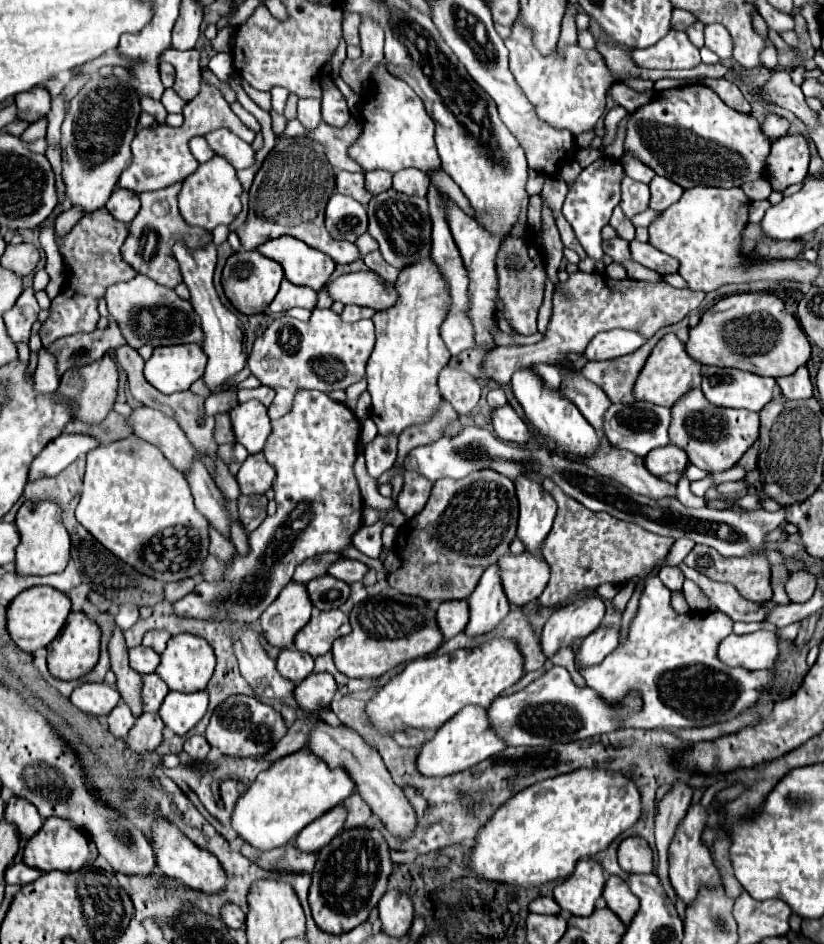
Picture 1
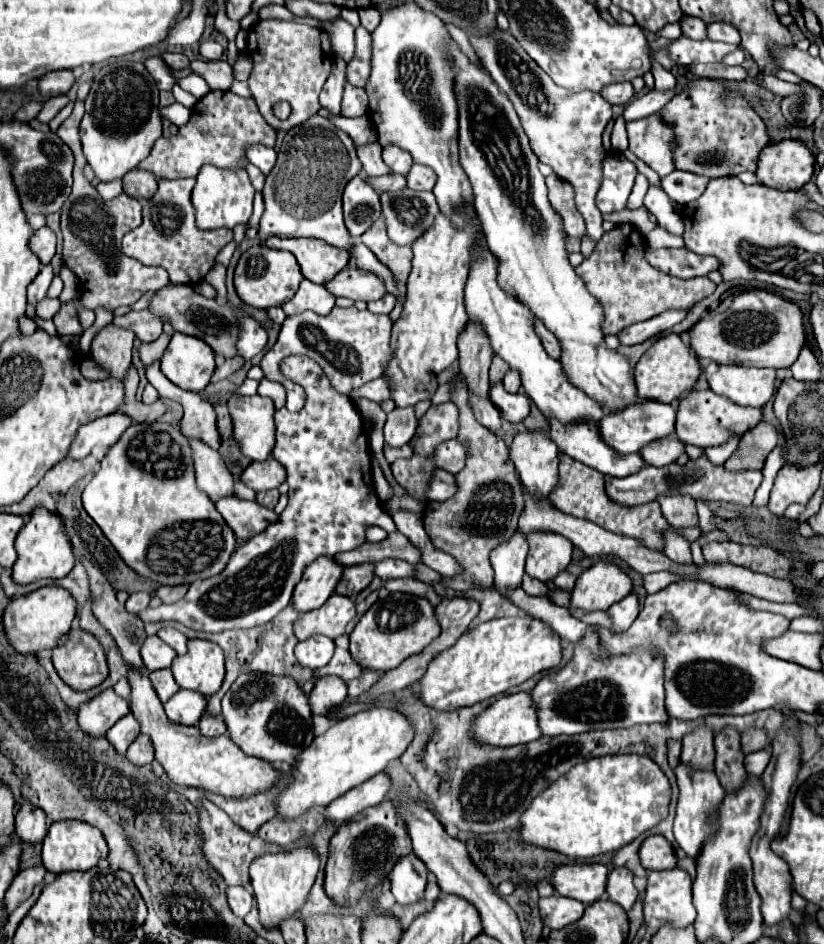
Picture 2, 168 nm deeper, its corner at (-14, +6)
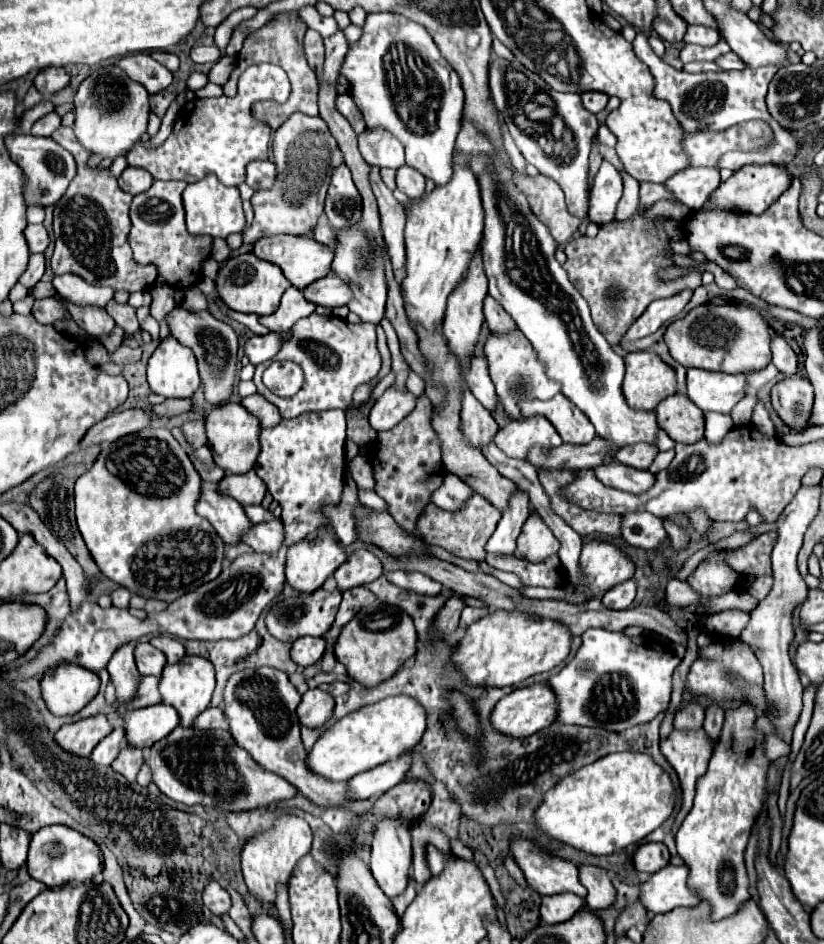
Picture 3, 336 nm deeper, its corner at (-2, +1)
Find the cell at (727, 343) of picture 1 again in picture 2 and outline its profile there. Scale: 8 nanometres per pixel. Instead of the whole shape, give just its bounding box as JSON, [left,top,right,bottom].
[690,290,806,368]

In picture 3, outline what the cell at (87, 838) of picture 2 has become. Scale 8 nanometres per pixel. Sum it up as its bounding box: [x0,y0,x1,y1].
[26,825,102,887]

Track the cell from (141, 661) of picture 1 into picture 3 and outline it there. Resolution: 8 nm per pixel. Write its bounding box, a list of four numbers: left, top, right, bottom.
[136,641,166,677]

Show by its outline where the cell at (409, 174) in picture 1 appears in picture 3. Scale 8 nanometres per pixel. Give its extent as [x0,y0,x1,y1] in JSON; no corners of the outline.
[396,165,424,199]

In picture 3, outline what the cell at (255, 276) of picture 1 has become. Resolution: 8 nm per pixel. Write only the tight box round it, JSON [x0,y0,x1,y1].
[214,253,288,315]

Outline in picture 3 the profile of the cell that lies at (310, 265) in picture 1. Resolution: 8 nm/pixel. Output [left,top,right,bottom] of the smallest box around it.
[254,235,334,289]

